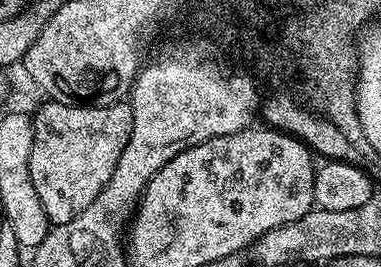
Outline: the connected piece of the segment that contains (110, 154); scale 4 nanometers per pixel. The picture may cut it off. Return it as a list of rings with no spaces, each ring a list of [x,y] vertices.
[[[71,102],[44,103],[34,111],[32,121],[34,145],[30,149],[30,181],[34,181],[34,193],[38,193],[38,201],[42,201],[42,209],[52,225],[74,221],[78,213],[90,209],[106,181],[110,181],[118,165],[118,157],[122,157],[122,149],[126,149],[126,141],[132,132],[132,108],[127,102],[101,102],[99,105]]]

